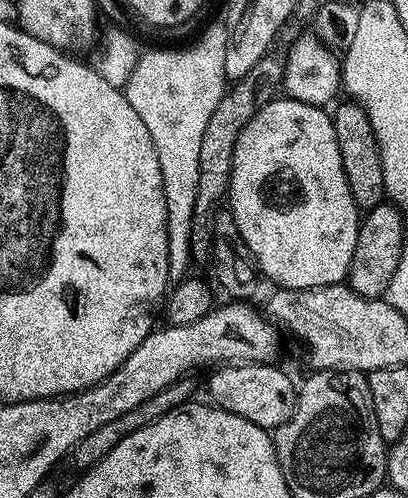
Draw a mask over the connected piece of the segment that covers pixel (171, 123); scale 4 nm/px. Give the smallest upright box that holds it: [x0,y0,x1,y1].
[123,25,229,284]

